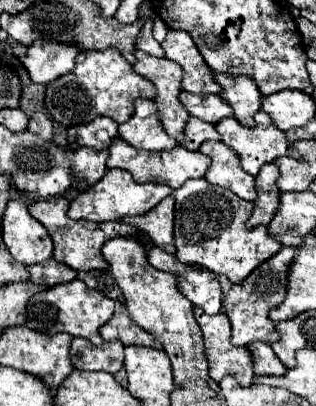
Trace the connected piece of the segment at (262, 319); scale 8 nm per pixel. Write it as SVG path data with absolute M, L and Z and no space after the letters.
M282 247L272 259L256 267L238 285L230 283L226 277L218 277L222 287L222 307L232 323L232 337L230 337L232 345L248 345L252 341L264 341L270 345L278 341L278 331L274 329L274 323L268 319L268 313L276 305L280 305L286 297L286 273L292 257L294 257L294 247Z

